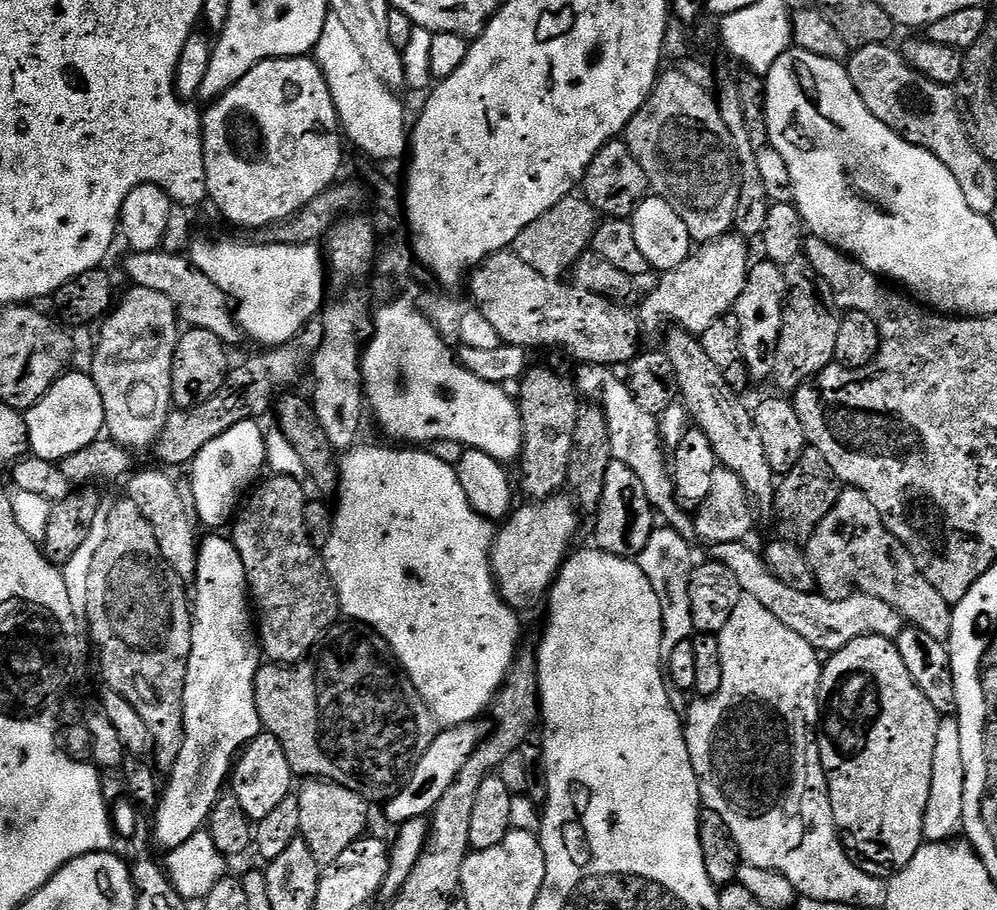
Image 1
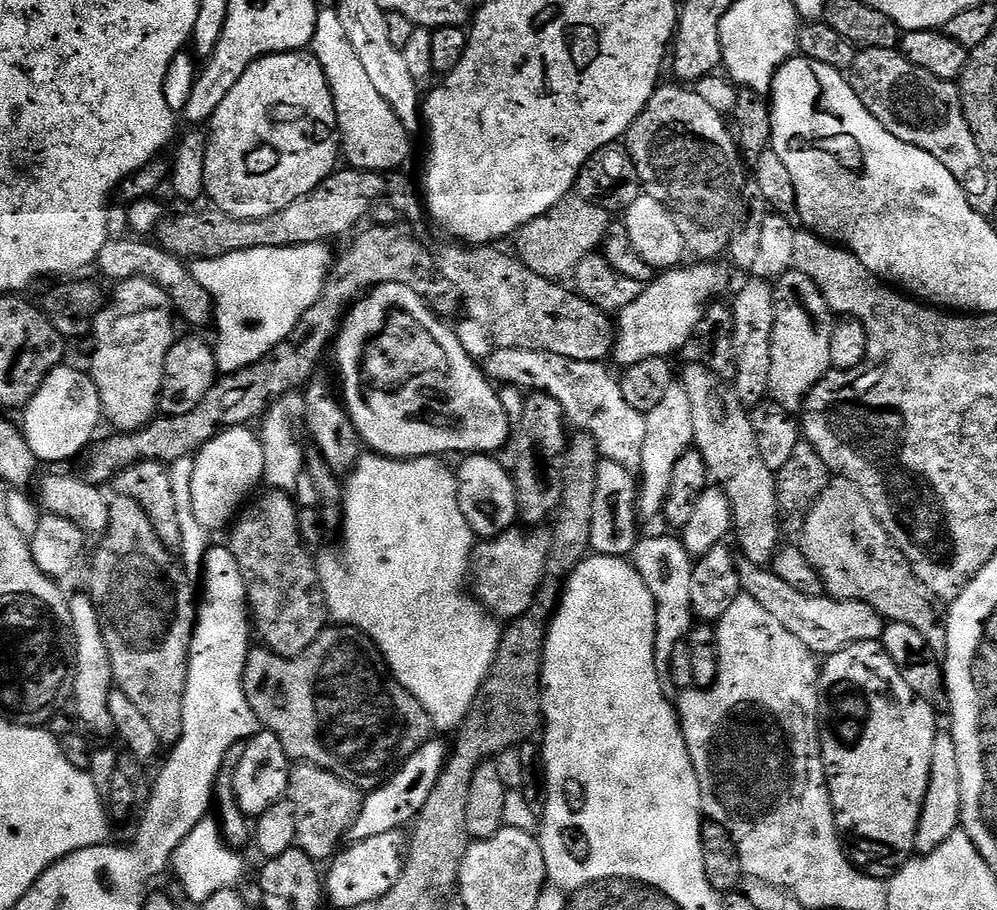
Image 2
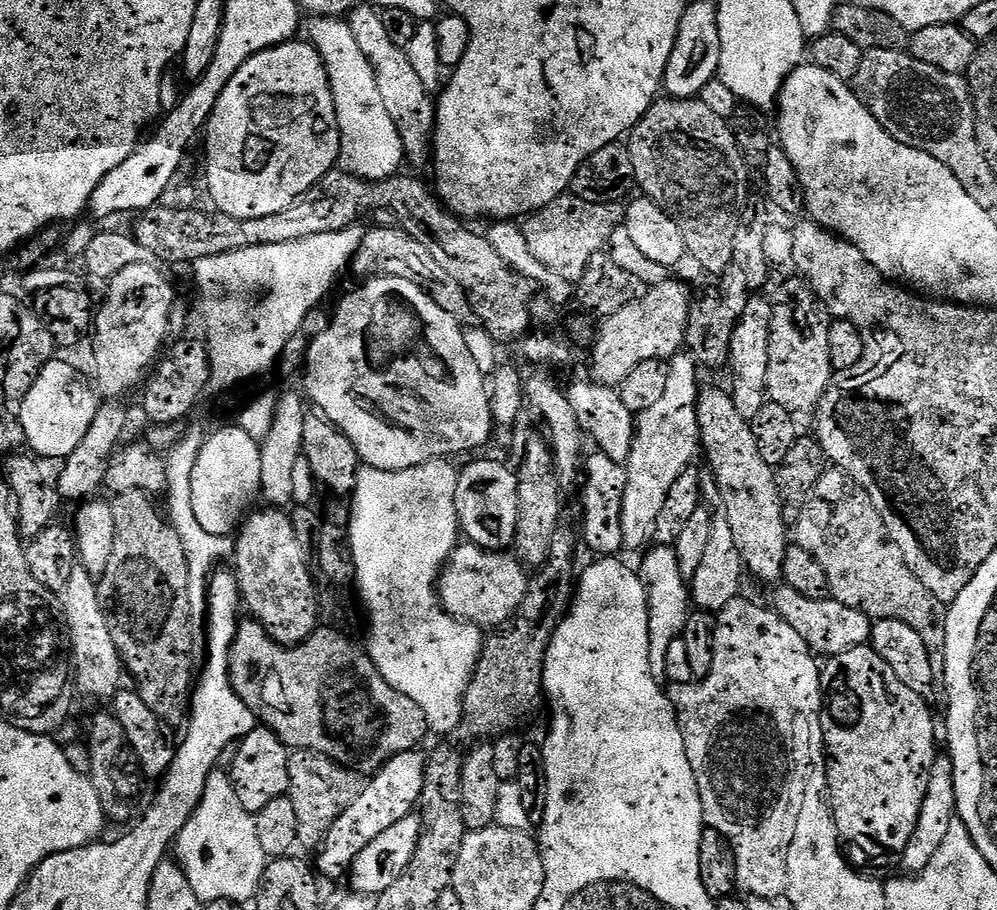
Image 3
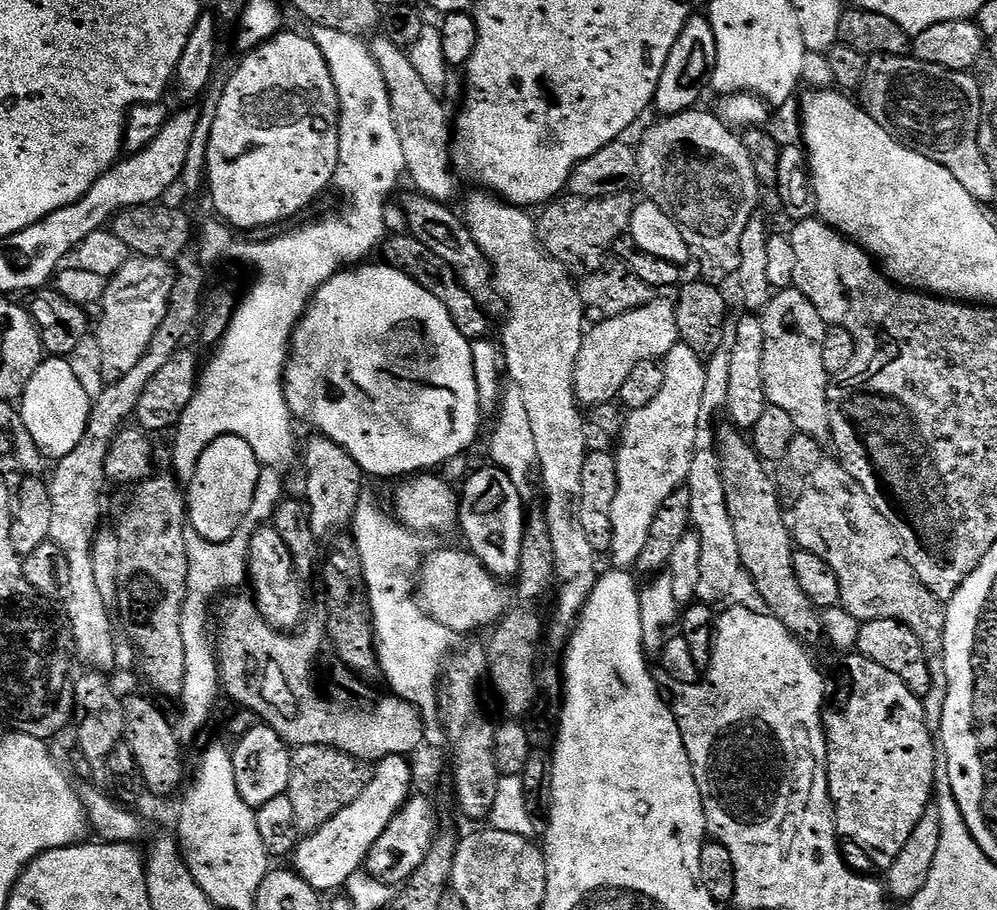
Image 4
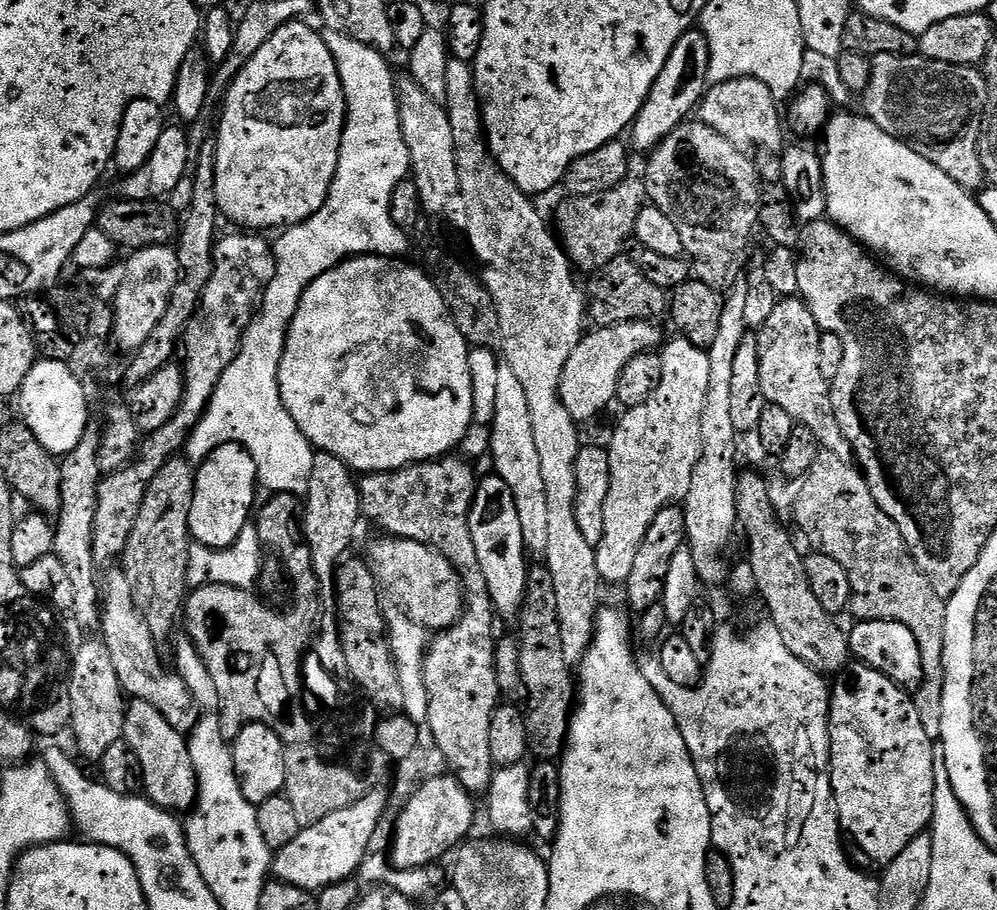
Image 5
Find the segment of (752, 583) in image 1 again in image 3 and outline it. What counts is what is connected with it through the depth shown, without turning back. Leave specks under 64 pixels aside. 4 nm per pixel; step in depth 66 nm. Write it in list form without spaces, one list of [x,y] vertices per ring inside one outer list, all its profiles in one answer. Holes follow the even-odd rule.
[[[787,586],[777,587],[775,591],[777,592],[773,594],[770,601],[771,607],[786,622],[790,622],[790,626],[794,626],[798,634],[802,634],[802,638],[813,653],[831,658],[846,650],[865,647],[871,641],[874,621],[862,610],[851,608],[831,598],[827,600],[806,598],[798,594],[798,590]]]

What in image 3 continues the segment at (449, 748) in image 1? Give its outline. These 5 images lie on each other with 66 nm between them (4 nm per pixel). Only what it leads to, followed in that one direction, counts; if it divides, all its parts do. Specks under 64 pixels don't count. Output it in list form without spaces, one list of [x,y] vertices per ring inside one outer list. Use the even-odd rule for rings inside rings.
[[[413,750],[398,754],[365,783],[362,794],[358,794],[358,798],[354,798],[351,806],[337,818],[318,849],[320,857],[314,860],[314,864],[321,877],[340,876],[343,872],[345,875],[346,870],[351,869],[354,858],[358,858],[358,854],[362,854],[362,850],[366,850],[366,846],[378,838],[378,834],[390,830],[394,822],[402,822],[402,818],[417,811],[429,763],[422,753]]]

